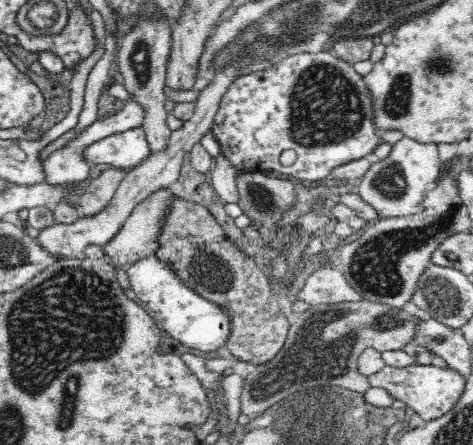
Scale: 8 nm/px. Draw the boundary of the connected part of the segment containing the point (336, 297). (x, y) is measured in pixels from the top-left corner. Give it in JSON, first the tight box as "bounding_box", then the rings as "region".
{"bounding_box":[298,266,363,306],"region":[[[324,266],[307,277],[305,285],[298,293],[298,299],[313,306],[319,303],[359,301],[363,297],[350,286],[341,271]]]}

